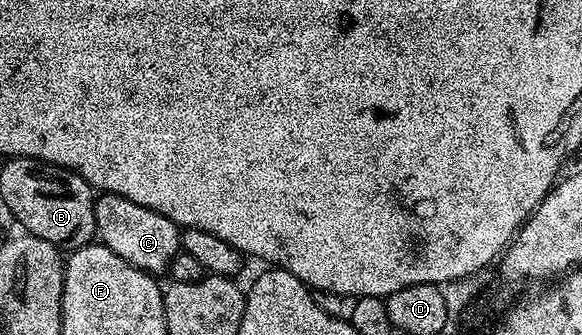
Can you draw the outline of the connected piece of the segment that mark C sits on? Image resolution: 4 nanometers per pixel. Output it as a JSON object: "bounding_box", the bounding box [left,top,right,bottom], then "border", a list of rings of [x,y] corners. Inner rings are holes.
{"bounding_box":[95,192,182,273],"border":[[[110,192],[98,195],[95,200],[95,222],[100,243],[119,254],[123,262],[131,262],[131,266],[143,272],[164,273],[181,251],[182,229],[171,222],[171,218],[155,210],[147,210],[147,206],[131,202],[131,198],[123,198]]]}

